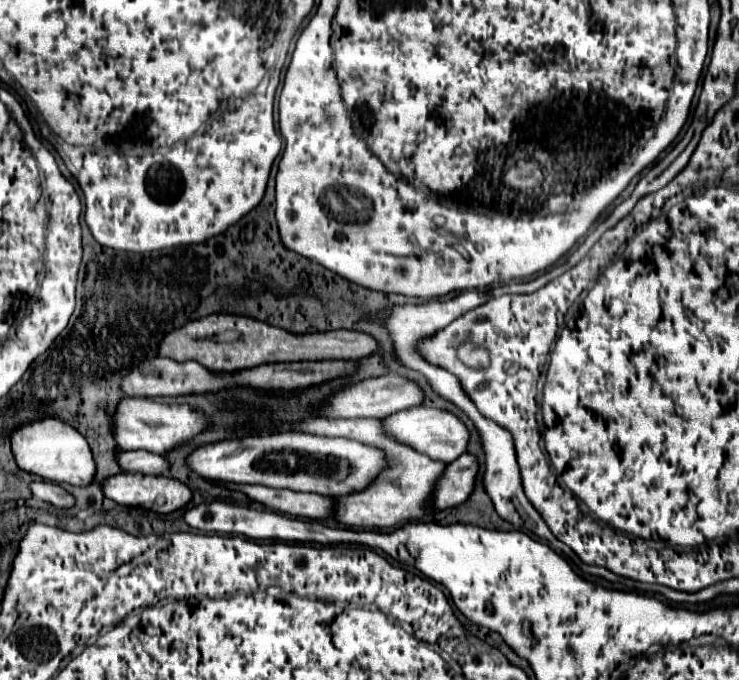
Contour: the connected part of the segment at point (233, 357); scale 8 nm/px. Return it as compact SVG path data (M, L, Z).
M210 315L192 321L174 333L166 335L160 343L160 357L170 357L174 361L194 359L208 367L210 371L236 371L244 367L256 367L262 363L280 361L318 361L318 359L362 359L378 351L378 341L372 335L358 331L328 331L314 335L292 335L284 329L266 325L256 319L242 315Z

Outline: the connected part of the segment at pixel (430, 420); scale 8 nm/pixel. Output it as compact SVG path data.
M410 407L406 411L394 413L390 417L384 419L386 431L390 433L390 437L394 437L400 443L406 443L410 447L414 447L420 453L426 453L432 459L444 461L444 463L452 463L454 459L458 459L460 455L466 453L468 447L468 439L470 439L470 431L468 427L450 411L444 409L434 409L434 407Z

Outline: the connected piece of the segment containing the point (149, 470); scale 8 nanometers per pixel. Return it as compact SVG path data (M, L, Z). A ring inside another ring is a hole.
M122 451L118 455L118 463L124 471L138 471L146 475L168 475L170 471L168 459L150 451Z

